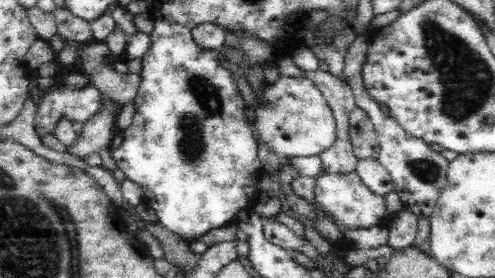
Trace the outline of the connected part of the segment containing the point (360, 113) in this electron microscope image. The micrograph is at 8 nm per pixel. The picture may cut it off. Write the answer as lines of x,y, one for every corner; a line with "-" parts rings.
356,105
350,113
348,125
348,138
359,160
379,159
376,145
379,145
377,133
364,109

